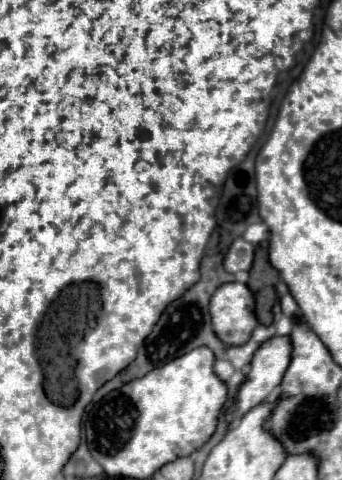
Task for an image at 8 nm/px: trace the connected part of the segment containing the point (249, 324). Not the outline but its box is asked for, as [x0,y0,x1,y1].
[210,282,258,344]

